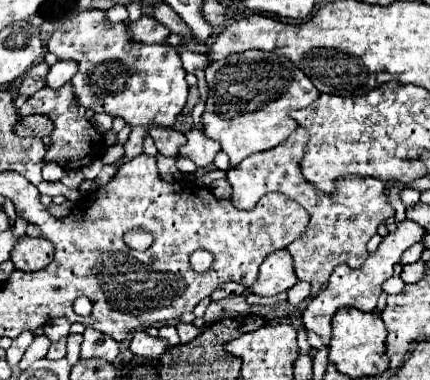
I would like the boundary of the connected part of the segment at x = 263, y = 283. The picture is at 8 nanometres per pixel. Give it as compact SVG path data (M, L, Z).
M286 248L268 254L268 258L260 266L258 280L250 292L258 294L258 296L274 296L278 292L292 288L298 282L292 262L294 260L286 252Z

